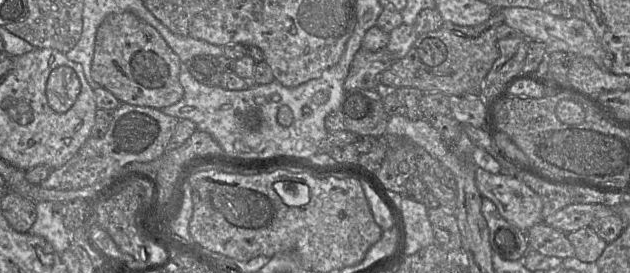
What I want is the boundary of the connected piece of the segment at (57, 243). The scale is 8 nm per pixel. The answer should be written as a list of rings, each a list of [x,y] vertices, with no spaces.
[[[54,202],[35,203],[36,220],[27,233],[44,238],[57,253],[70,247],[70,231],[66,229],[62,216],[53,209]]]

